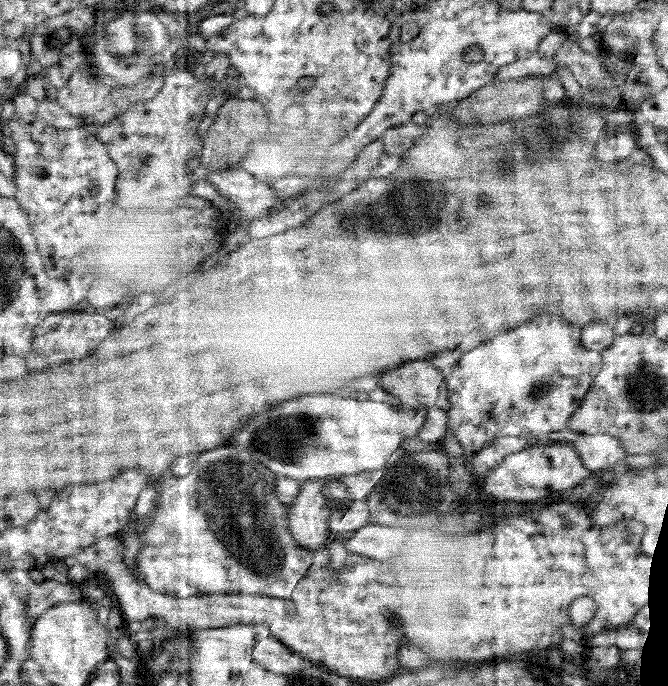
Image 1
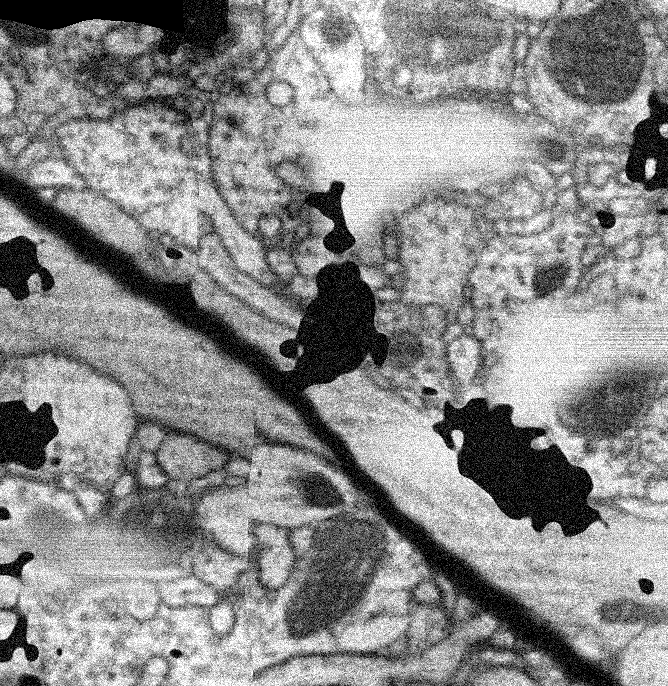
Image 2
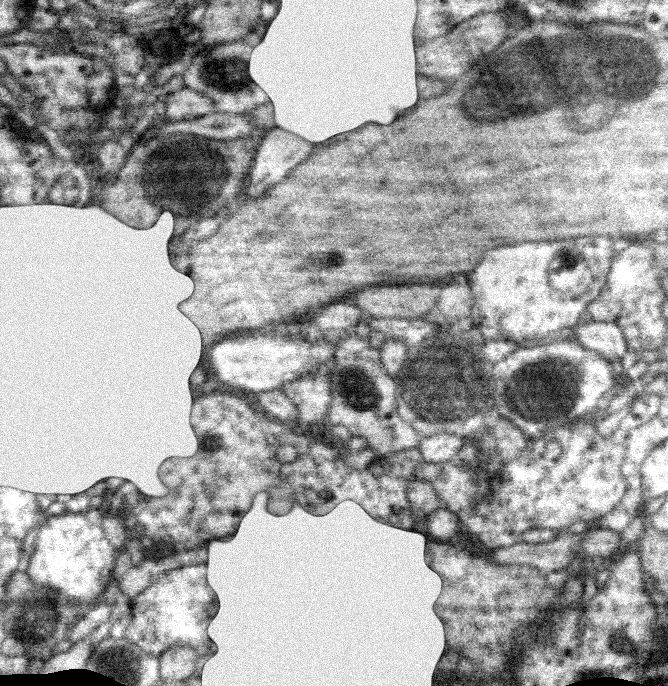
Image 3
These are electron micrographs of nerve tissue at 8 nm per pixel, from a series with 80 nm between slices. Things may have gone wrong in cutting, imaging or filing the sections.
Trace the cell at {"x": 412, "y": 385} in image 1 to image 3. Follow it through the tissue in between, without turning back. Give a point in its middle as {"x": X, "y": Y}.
{"x": 415, "y": 301}

